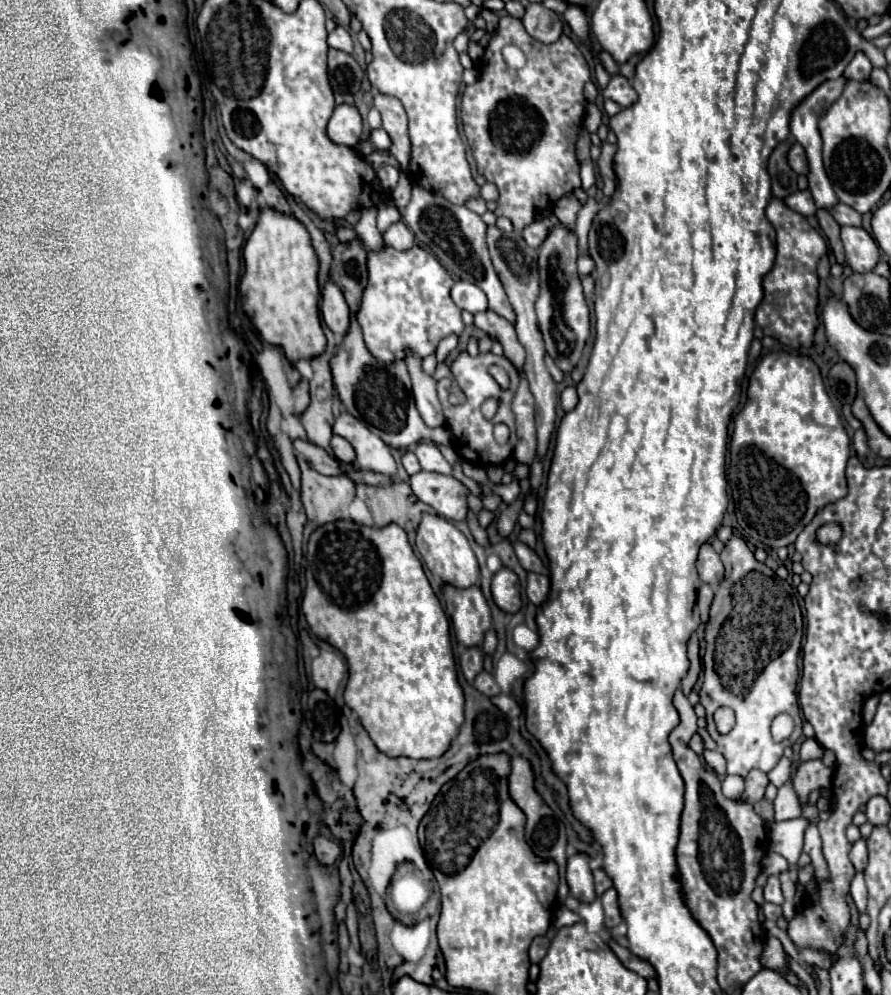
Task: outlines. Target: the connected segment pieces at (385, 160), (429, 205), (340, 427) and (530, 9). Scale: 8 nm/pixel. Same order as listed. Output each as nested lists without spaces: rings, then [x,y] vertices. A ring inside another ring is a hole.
[[[374,151],[366,157],[366,160],[375,172],[379,170],[382,164],[390,164],[400,169],[400,165],[394,156],[386,155],[380,151]]]
[[[414,185],[412,199],[402,213],[402,219],[404,219],[406,227],[414,233],[416,241],[420,245],[424,245],[428,251],[432,251],[438,257],[438,261],[452,275],[478,285],[488,297],[488,307],[494,313],[498,313],[500,317],[504,317],[506,321],[510,321],[512,325],[516,325],[516,313],[514,313],[510,301],[506,299],[506,291],[492,267],[490,255],[488,255],[486,223],[480,219],[480,215],[476,215],[474,211],[470,211],[464,205],[450,203],[448,199],[444,199],[438,193],[432,193],[420,185]]]
[[[342,411],[334,425],[334,435],[344,437],[356,451],[356,465],[362,471],[376,471],[390,475],[396,471],[396,461],[390,453],[390,447],[378,439],[366,425],[362,425],[356,417],[352,417],[348,411]]]
[[[530,3],[526,7],[522,23],[524,23],[526,31],[542,43],[554,43],[562,35],[560,17],[540,3]]]

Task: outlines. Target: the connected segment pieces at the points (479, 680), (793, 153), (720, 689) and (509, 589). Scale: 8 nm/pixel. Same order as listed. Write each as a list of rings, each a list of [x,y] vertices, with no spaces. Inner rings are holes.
[[[482,671],[482,673],[476,675],[476,679],[474,679],[474,687],[476,687],[478,691],[482,691],[484,695],[488,695],[488,697],[494,697],[494,695],[500,693],[498,683],[494,681],[492,673],[488,673],[488,671]]]
[[[792,141],[790,149],[788,149],[788,163],[790,167],[796,171],[796,173],[806,173],[806,155],[804,155],[804,149],[798,141]]]
[[[732,537],[724,545],[720,557],[726,567],[726,575],[714,595],[710,619],[706,623],[704,639],[708,645],[704,655],[704,681],[700,689],[700,703],[706,709],[706,729],[716,741],[718,751],[728,761],[728,775],[746,777],[750,769],[760,769],[764,773],[774,769],[782,757],[784,747],[794,745],[794,741],[802,735],[802,715],[796,697],[796,659],[802,641],[802,615],[796,591],[770,567],[756,561],[744,539]],[[746,693],[748,699],[736,697]],[[722,705],[732,707],[736,713],[736,727],[728,733],[728,737],[720,737],[712,721],[714,711]],[[778,713],[792,715],[796,723],[794,733],[782,743],[776,743],[770,735],[770,723]]]
[[[502,567],[494,575],[492,597],[494,597],[494,603],[506,613],[516,613],[520,609],[522,605],[520,583],[518,583],[518,575],[510,567]]]

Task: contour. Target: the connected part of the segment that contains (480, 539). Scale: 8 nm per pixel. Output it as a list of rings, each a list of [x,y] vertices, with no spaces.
[[[467,515],[466,521],[475,541],[485,547],[489,542],[488,536],[486,530],[479,525],[477,517],[474,515]]]

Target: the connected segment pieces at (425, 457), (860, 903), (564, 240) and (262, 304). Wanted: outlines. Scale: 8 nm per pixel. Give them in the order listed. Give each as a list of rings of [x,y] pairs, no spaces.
[[[418,443],[414,447],[414,453],[422,465],[422,471],[434,471],[434,473],[442,473],[442,475],[450,475],[452,467],[450,463],[444,459],[444,455],[440,453],[440,449],[432,443]]]
[[[856,873],[854,879],[852,879],[852,887],[850,887],[850,895],[858,907],[858,911],[866,911],[866,883],[864,879],[864,873]]]
[[[564,223],[552,225],[546,237],[546,249],[538,249],[538,275],[540,275],[540,293],[534,303],[538,325],[542,331],[544,347],[554,363],[564,371],[570,373],[584,349],[584,343],[590,333],[590,317],[588,305],[582,293],[578,269],[578,237],[572,229]]]
[[[264,207],[252,235],[246,239],[242,255],[242,307],[260,335],[268,343],[282,347],[292,363],[320,355],[326,347],[326,337],[318,313],[318,255],[306,225],[294,215],[286,215],[274,207]]]

